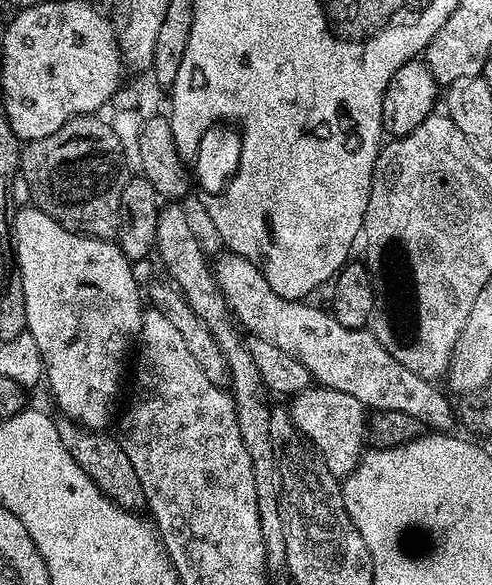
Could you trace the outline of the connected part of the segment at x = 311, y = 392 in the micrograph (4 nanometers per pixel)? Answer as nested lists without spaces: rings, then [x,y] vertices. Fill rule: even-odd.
[[[313,385],[291,396],[290,414],[297,431],[316,448],[322,456],[326,469],[337,477],[346,477],[360,464],[360,457],[366,450],[366,408],[358,401],[358,397],[350,397],[350,393],[342,393],[338,389],[330,389],[323,385]]]

